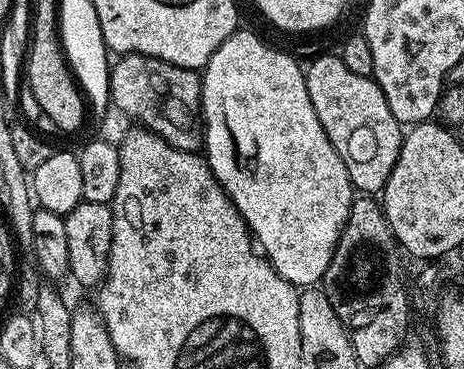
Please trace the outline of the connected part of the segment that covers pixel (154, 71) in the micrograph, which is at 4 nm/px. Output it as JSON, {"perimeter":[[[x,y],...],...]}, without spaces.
{"perimeter":[[[123,53],[110,68],[110,102],[114,110],[132,119],[132,124],[155,132],[168,143],[182,151],[198,152],[201,135],[196,130],[201,119],[203,80],[198,70],[178,67],[157,57]]]}

